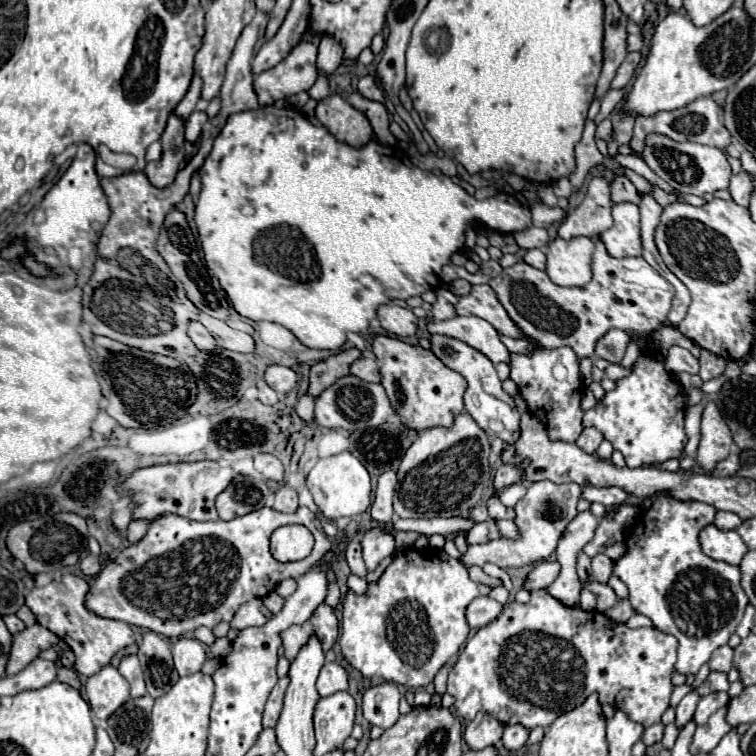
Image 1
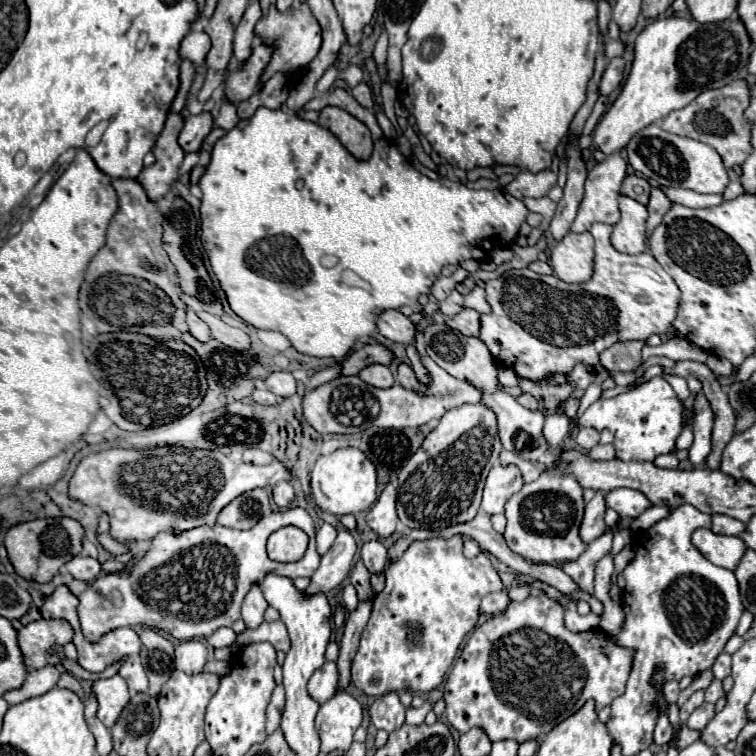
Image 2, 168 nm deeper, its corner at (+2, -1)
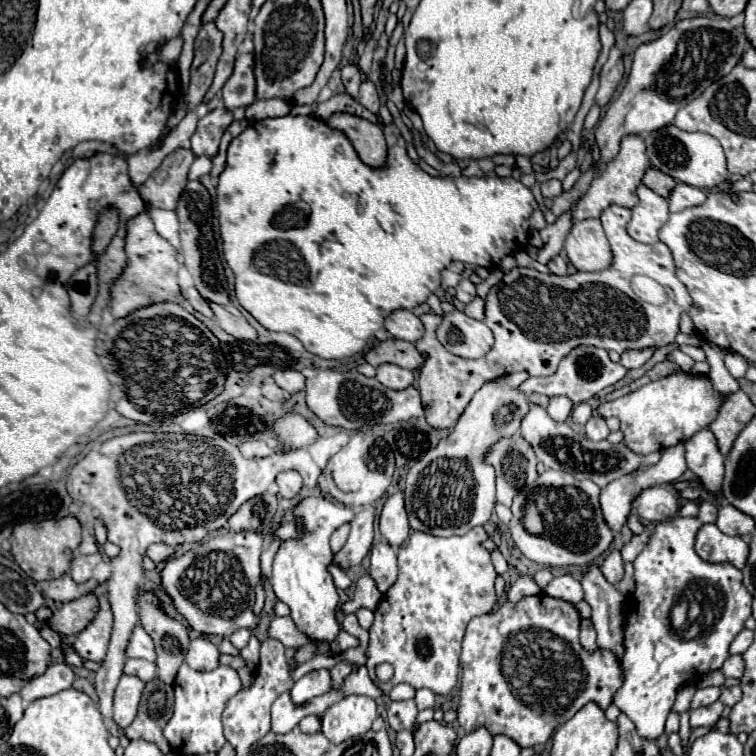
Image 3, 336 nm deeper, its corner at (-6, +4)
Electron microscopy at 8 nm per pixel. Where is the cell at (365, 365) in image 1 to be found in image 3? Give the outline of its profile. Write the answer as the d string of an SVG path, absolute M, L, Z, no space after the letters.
M382 364L378 366L376 380L380 380L390 390L406 390L414 384L414 372L394 366L394 364Z

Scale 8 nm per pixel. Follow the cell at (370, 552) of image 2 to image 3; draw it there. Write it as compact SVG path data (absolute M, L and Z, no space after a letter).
M380 542L380 544L374 544L372 546L372 554L370 554L370 576L374 578L378 590L382 594L388 592L388 588L396 582L396 550L386 544L386 542Z

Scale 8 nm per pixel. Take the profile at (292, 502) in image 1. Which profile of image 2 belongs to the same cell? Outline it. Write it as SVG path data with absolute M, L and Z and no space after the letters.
M280 481L280 483L274 487L274 491L272 491L272 499L274 499L274 503L276 503L280 509L290 507L290 503L294 501L294 489L292 489L292 485L290 485L288 481Z

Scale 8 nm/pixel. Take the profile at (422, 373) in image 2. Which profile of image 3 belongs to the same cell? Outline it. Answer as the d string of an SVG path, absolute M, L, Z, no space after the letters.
M610 204L600 220L608 242L612 246L614 260L608 268L598 272L574 272L568 276L556 276L556 274L542 274L532 268L514 268L510 270L500 284L496 284L488 296L486 296L486 316L484 322L494 332L494 346L490 352L478 360L466 360L460 356L454 356L448 352L440 340L436 338L436 328L440 324L440 318L430 312L422 314L420 320L426 328L426 334L422 340L416 342L416 348L420 352L428 354L428 360L420 368L420 376L416 382L416 388L420 392L424 410L426 410L426 422L434 428L452 428L458 418L462 416L464 408L468 406L474 392L498 378L512 372L526 370L530 376L550 376L556 372L558 362L576 346L598 346L604 350L616 350L618 354L626 350L644 350L644 348L662 348L676 340L676 334L680 332L680 314L688 312L692 306L692 298L688 294L688 288L676 278L674 260L670 254L670 248L664 242L656 244L642 244L636 242L626 232L626 224L630 222L632 210L626 206Z

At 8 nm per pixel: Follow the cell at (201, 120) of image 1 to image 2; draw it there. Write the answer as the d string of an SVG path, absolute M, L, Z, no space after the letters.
M200 113L200 115L190 115L186 117L184 129L180 131L180 147L190 153L190 151L198 151L204 137L212 131L212 115L210 113Z

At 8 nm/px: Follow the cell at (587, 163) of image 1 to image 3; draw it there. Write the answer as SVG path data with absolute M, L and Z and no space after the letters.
M566 212L554 224L540 230L544 246L538 250L536 260L542 264L548 264L552 258L556 258L564 248L564 240L566 240L570 228L572 228L572 218L570 218L570 212Z

